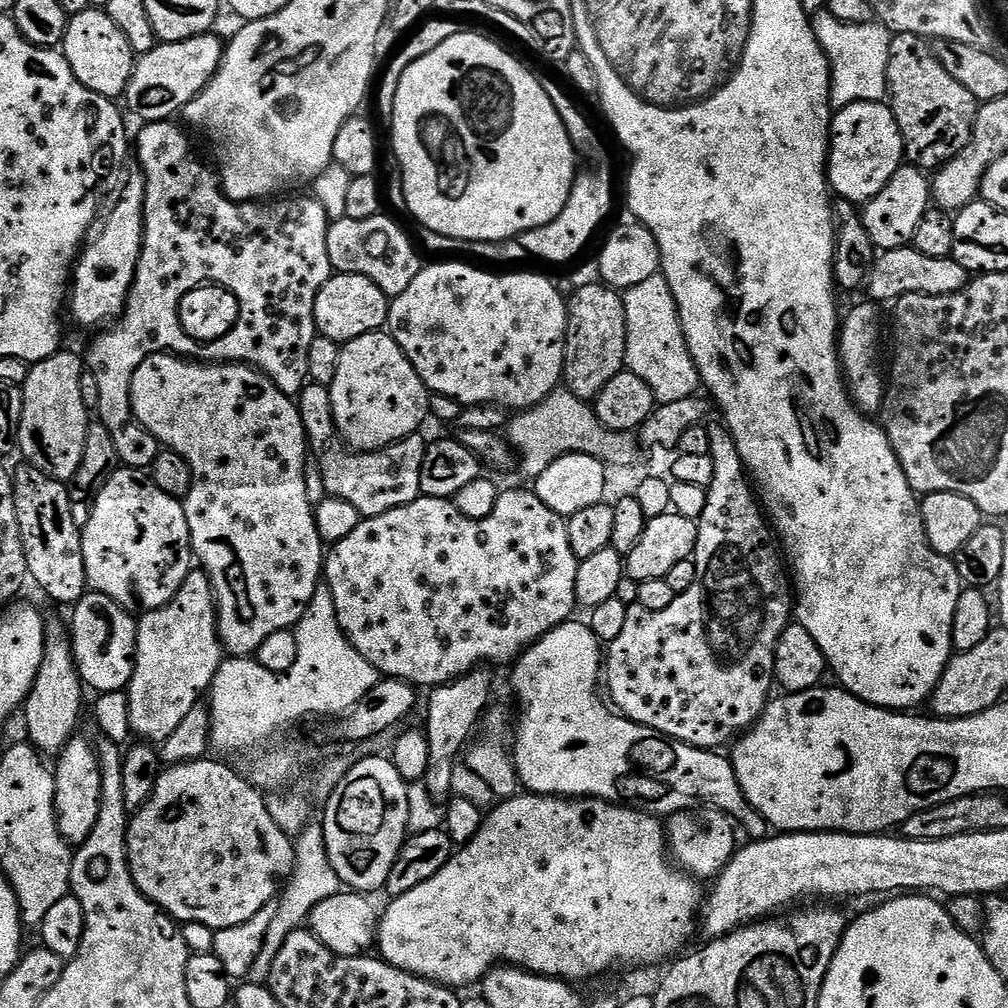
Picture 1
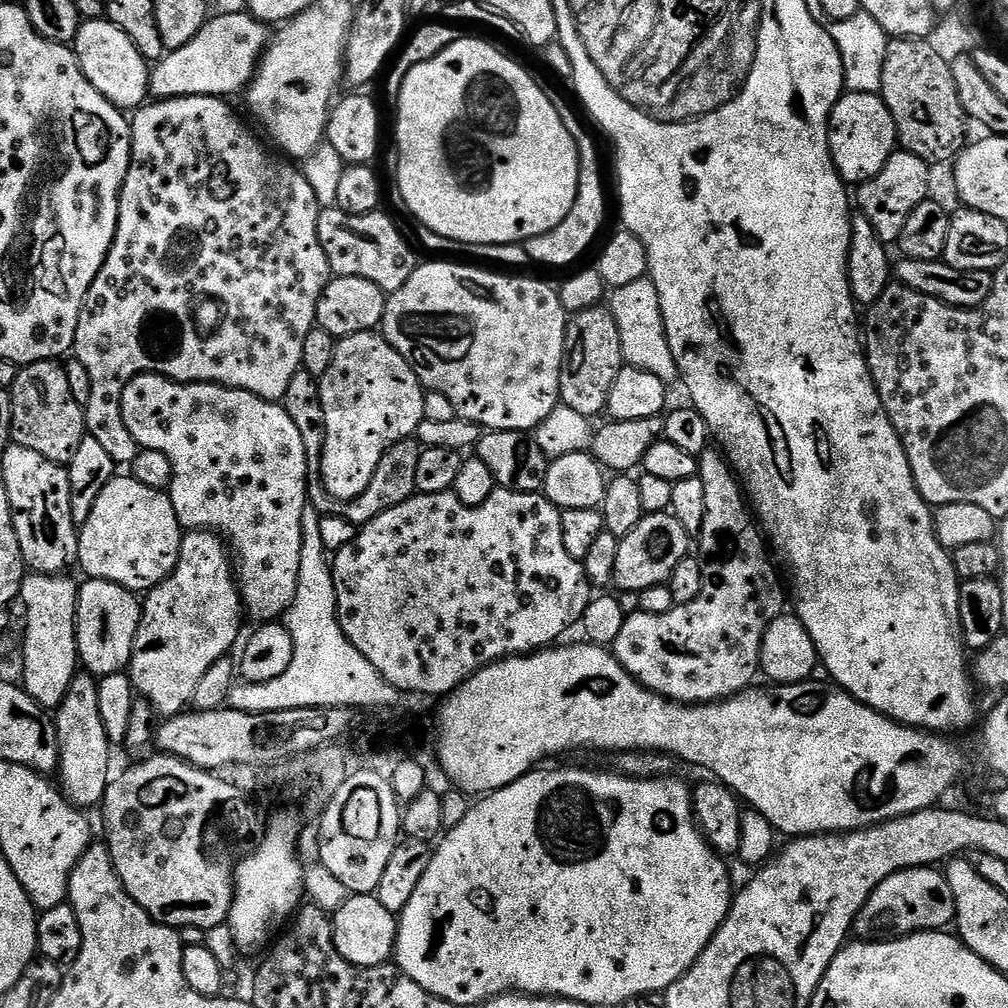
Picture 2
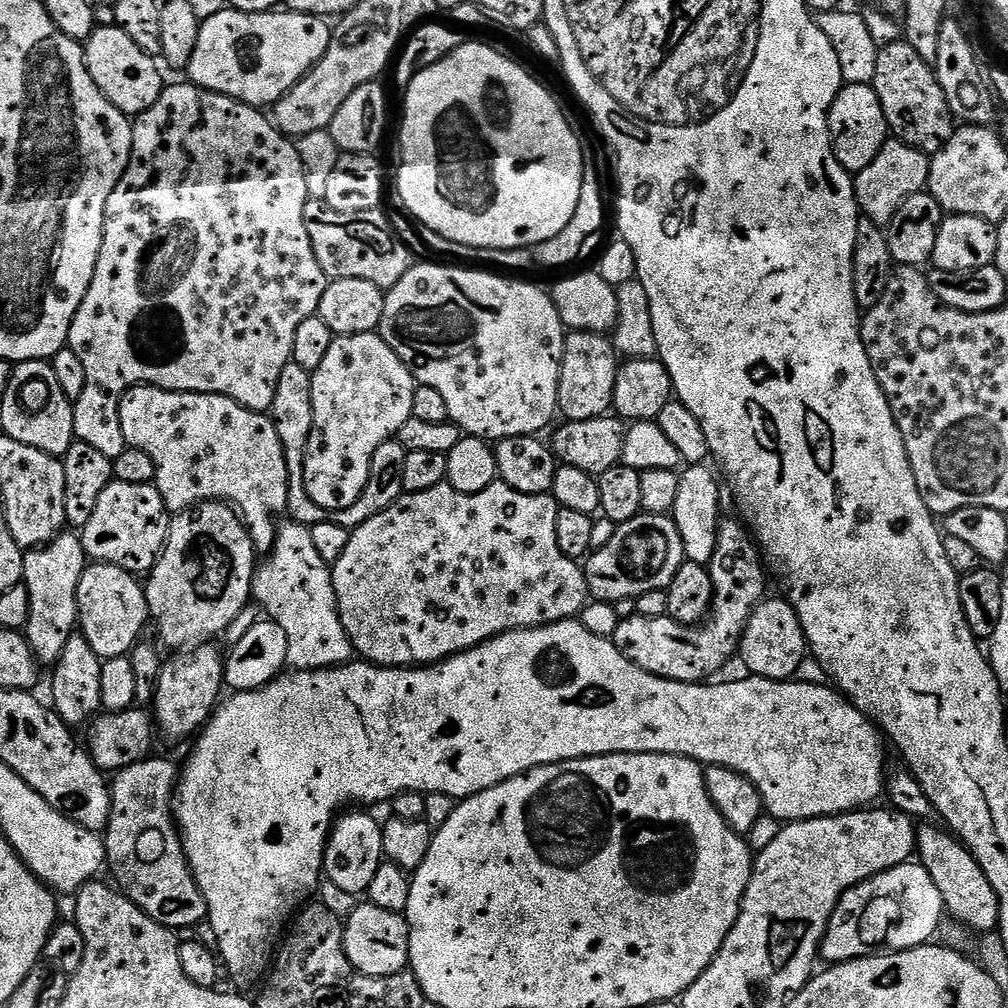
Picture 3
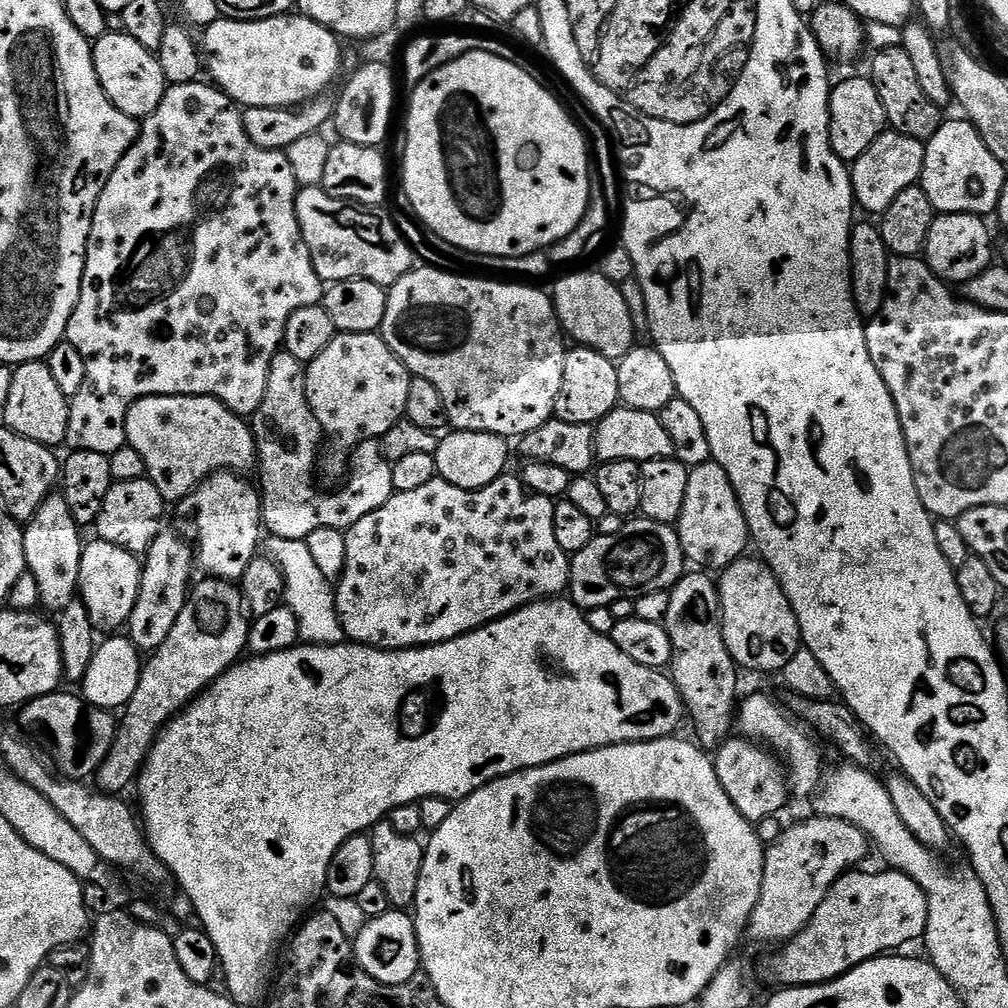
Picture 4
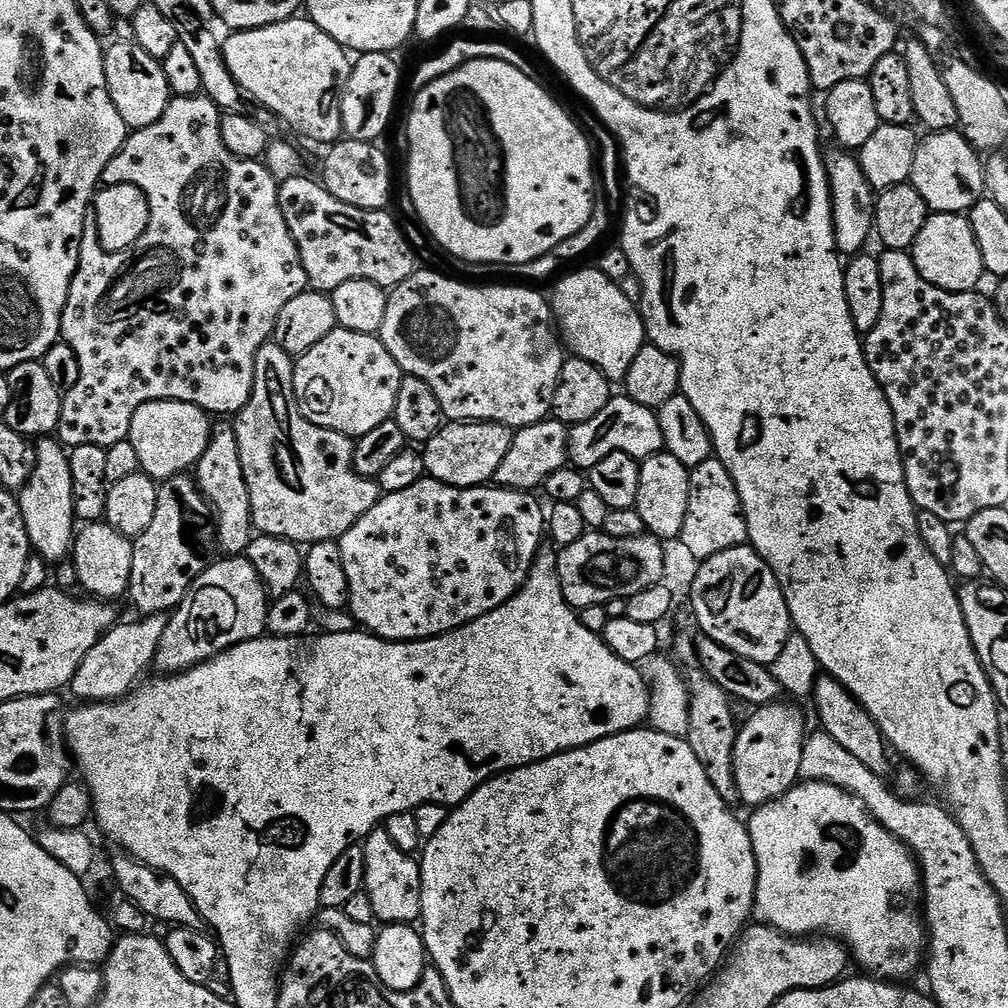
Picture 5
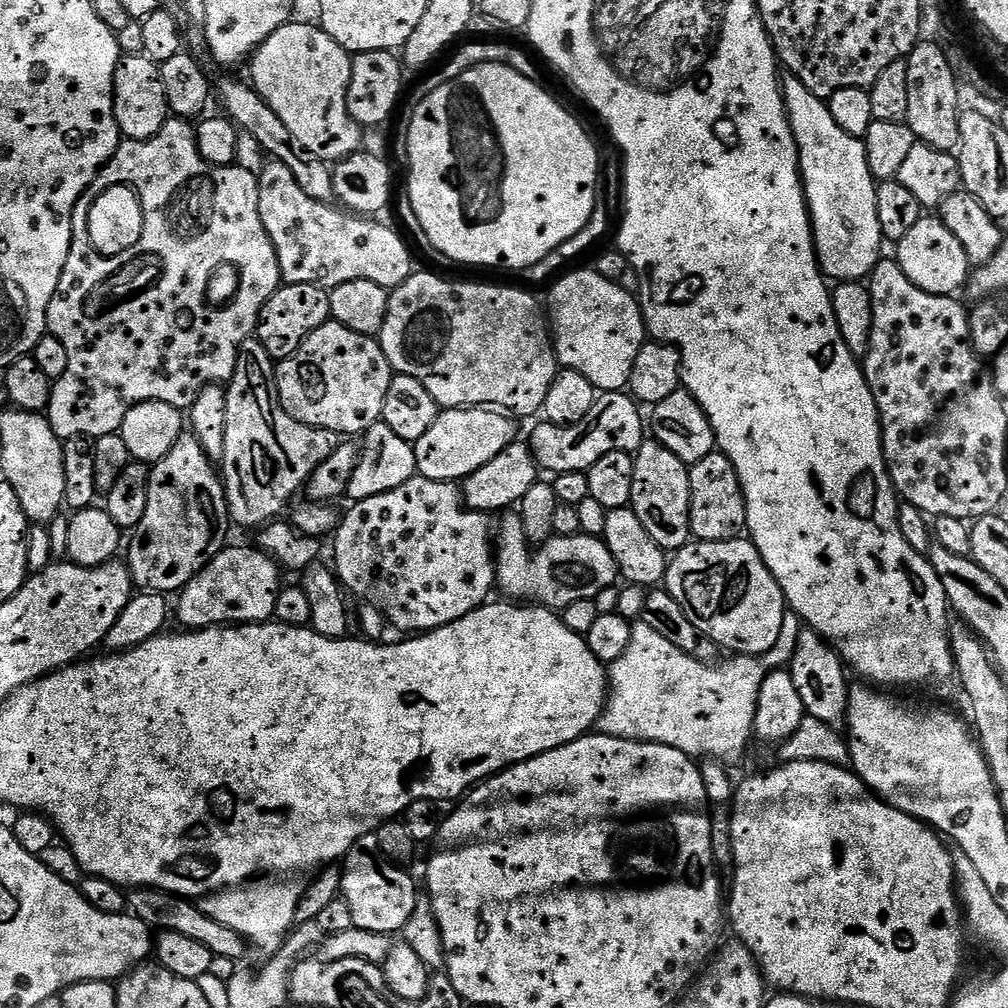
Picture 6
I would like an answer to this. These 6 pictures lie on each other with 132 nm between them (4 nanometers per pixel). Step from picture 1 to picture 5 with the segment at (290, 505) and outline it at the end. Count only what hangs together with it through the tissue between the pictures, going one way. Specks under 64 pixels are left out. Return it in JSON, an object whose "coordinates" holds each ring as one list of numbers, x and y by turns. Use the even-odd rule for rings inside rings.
{"coordinates":[[159,400,138,406,128,427,128,441,138,453,140,471,152,480,163,482,195,469,212,436,213,427,209,413,198,406,177,400]]}

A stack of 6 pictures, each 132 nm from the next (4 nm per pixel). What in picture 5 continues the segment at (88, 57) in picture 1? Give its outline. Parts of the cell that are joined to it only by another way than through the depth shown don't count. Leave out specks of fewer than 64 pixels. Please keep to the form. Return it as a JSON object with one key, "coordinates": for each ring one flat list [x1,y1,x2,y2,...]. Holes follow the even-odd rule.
{"coordinates":[[112,42,107,45,104,54,104,69,110,98,118,114,122,114,122,118,128,123,129,129,145,128,162,118,170,93,161,61,150,58,150,54,146,54,146,50,135,43]]}

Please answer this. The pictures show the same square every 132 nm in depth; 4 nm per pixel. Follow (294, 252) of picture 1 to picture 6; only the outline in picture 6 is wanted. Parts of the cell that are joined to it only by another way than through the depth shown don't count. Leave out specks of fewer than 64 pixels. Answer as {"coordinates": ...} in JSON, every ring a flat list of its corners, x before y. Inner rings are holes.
{"coordinates":[[169,118,162,126,160,133,154,138,149,140,124,140,116,147,114,155,108,159,104,169,96,175,94,182,84,191,82,198,78,198,78,202,74,206,70,254,66,258,62,278,58,278,58,290,54,290,54,298,50,298,48,332,54,338,58,338,58,342,62,342,62,346,66,346,66,354,70,354,70,363,66,365,66,374,62,374,62,378,58,378,53,383,50,402,46,409,46,415,54,434,58,434,61,442,79,436,89,438,115,436,122,426,122,418,126,418,129,410,147,400,166,402,170,406,181,410,192,408,194,398,198,398,198,394,202,394,202,390,207,384,227,385,228,381,231,380,234,370,238,366,240,347,248,340,253,339,256,324,262,314,262,306,266,306,266,302,270,302,270,298,281,286,282,281,276,251,266,234,266,226,262,226,262,214,258,214,257,173,242,170,235,166,223,168,206,162,198,150,195,127,189,121,179,118],[118,182,124,182,128,188,136,190,136,196,140,200,140,232,136,234,136,238,128,246,124,246,120,250,112,250,112,252,106,250,104,252,98,246,98,242,102,242,102,240,98,240,100,238,98,232,86,232,84,230,84,226,88,226,86,224,86,212,88,212,88,206,94,200,94,196,98,196,102,192,102,188,106,188,106,184,118,184],[223,264,229,264,232,268,239,268,240,286,238,292,233,294,232,301,229,304,224,304,221,308,208,308,208,282]]}

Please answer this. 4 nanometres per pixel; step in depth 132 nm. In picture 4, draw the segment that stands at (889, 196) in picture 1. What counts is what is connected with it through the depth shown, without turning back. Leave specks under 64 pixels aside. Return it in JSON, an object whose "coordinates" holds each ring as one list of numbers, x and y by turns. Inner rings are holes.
{"coordinates":[[886,130,862,154,862,158,851,161,852,194,857,205,868,212,882,214,902,194,902,190,919,185,924,161,925,141,910,138,906,134]]}

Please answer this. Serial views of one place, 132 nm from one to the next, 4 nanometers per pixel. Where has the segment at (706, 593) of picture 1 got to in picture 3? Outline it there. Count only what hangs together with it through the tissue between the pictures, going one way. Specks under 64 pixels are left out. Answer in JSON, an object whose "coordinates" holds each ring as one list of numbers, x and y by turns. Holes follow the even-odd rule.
{"coordinates":[[725,519,721,523,714,558,706,566,712,574,710,619,699,626,693,626,679,624,669,615,658,618,625,615,610,639,618,646,618,650,622,650,622,654,626,654,626,658,630,658,630,662,642,666,642,670,655,676,695,684,705,678,715,677,712,675,731,656,733,659,739,653,740,640,752,611,766,596,766,568,762,563,762,553,749,529,739,519,736,520]]}

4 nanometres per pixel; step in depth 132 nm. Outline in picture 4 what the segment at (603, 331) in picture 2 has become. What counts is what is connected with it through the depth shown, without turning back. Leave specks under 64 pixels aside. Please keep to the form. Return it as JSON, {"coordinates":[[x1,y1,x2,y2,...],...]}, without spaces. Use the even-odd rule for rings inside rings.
{"coordinates":[[572,346,565,351,562,362,562,386,556,399,555,419,571,424,597,425,606,414,620,404,617,361,598,354,596,350]]}

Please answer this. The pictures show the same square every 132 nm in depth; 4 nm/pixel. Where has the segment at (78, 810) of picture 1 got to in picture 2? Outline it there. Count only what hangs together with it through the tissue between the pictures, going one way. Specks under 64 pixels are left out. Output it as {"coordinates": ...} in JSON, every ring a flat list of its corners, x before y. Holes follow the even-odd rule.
{"coordinates":[[77,673,67,690,66,698,54,712,56,745,59,748,58,782,65,799,81,810,88,810,88,807,94,805,97,807,103,801,105,790,112,780,112,744,100,716,97,683,97,679,89,673]]}

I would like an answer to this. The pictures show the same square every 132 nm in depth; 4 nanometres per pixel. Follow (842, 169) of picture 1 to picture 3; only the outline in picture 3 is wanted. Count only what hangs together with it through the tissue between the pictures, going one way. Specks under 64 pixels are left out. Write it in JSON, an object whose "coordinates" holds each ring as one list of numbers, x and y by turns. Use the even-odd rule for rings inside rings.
{"coordinates":[[845,84,841,88,828,111,828,132,832,135,832,149,838,162,849,174,866,170,866,166,878,158,878,150,882,150,890,133,882,102,878,102,878,94,871,84]]}

